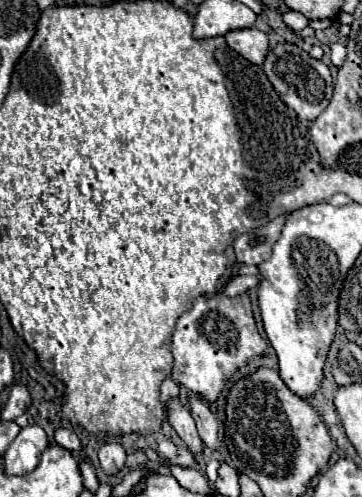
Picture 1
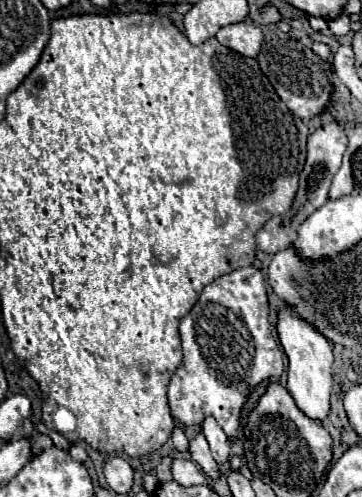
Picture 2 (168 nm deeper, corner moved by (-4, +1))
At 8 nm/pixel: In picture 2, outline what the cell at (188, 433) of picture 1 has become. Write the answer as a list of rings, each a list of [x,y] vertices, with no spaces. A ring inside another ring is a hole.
[[[197,432],[189,440],[189,452],[191,452],[193,460],[203,468],[203,472],[215,480],[217,478],[217,464],[213,460],[213,456],[209,452],[209,444],[207,444],[207,440],[205,440],[205,436],[201,432]]]

